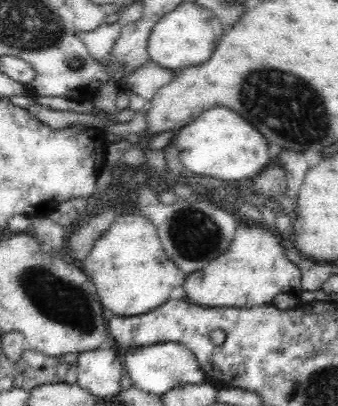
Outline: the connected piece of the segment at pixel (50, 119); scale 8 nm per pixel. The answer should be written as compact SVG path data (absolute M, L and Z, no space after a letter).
M34 104L25 110L35 116L40 122L54 129L65 128L75 123L81 123L88 127L102 127L102 120L99 117L91 116L91 114L54 110L39 104Z

